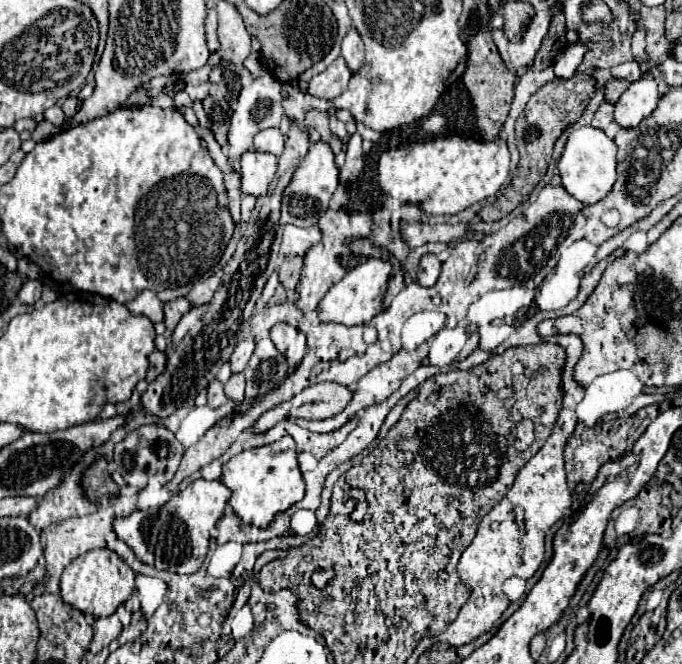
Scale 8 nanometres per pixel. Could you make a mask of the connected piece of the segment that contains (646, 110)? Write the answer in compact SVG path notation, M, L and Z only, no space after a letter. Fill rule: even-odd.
M643 73L639 81L633 81L615 105L615 123L621 127L635 127L639 121L653 113L659 103L657 81L651 73Z

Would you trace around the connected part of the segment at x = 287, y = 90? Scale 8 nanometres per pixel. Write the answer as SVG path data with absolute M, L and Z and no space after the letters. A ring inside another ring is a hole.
M283 85L283 97L285 97L285 115L287 117L293 117L295 121L301 121L303 115L313 107L313 109L321 109L325 111L329 107L331 101L325 101L325 99L317 99L309 93L303 93L299 87L295 85Z

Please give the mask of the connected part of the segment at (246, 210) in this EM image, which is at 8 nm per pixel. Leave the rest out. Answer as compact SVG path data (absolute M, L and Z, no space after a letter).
M251 195L241 197L241 221L243 221L243 223L249 221L253 207L255 207L255 197L251 197Z

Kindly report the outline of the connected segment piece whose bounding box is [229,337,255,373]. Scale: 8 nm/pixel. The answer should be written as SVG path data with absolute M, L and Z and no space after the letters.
M253 337L243 339L243 341L237 343L237 347L235 347L235 351L233 351L231 359L229 359L233 373L239 373L239 371L245 369L247 361L249 361L249 357L251 357L251 353L253 353L253 349L255 349L255 339L253 339Z

